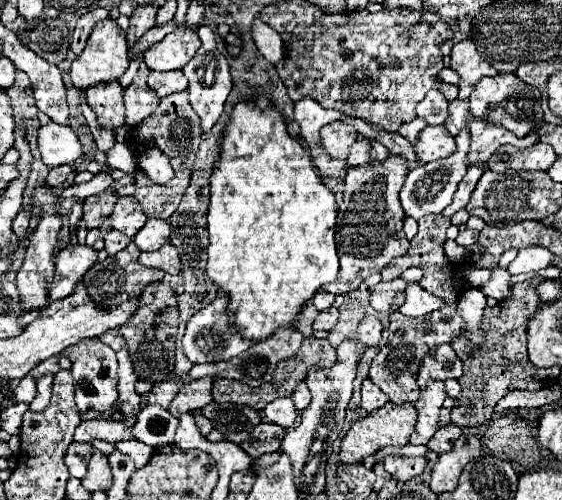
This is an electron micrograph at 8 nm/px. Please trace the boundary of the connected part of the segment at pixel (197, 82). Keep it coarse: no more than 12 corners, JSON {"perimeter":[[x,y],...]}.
{"perimeter":[[199,28],[197,56],[183,74],[189,100],[209,132],[233,88],[215,32]]}

